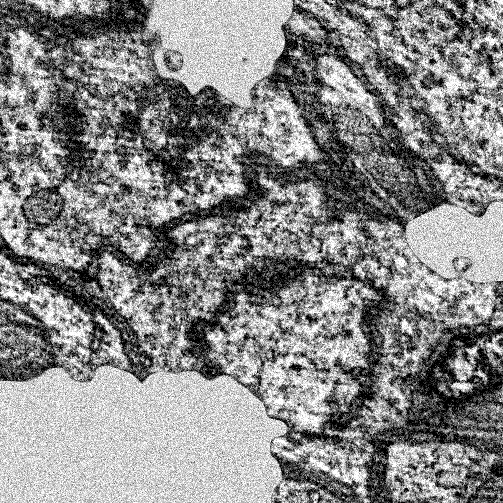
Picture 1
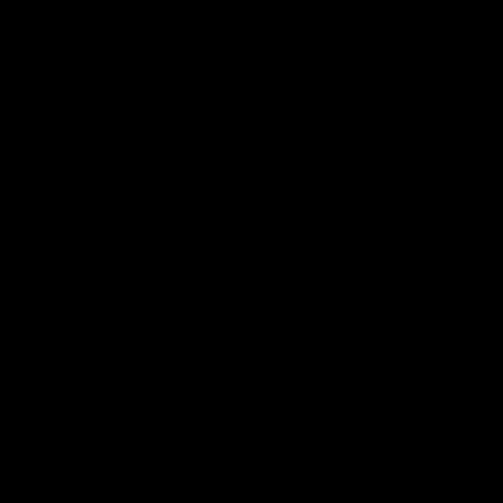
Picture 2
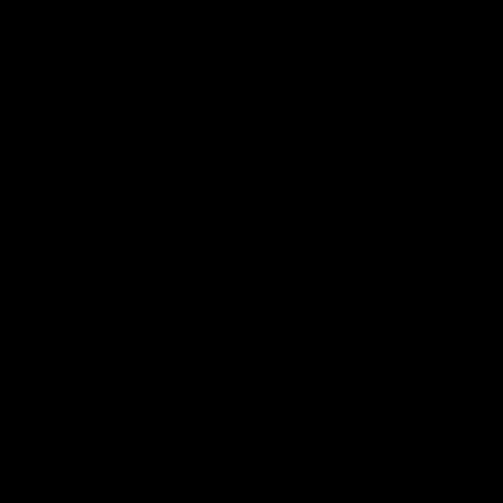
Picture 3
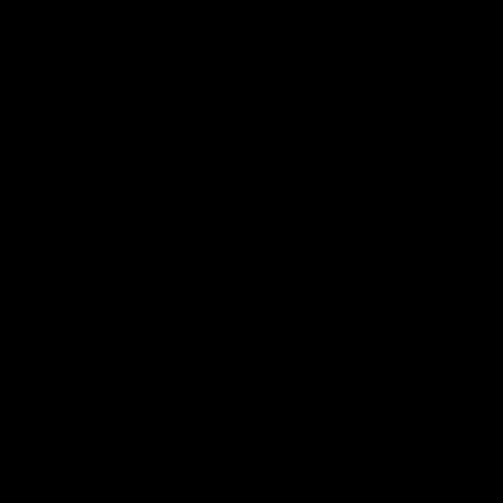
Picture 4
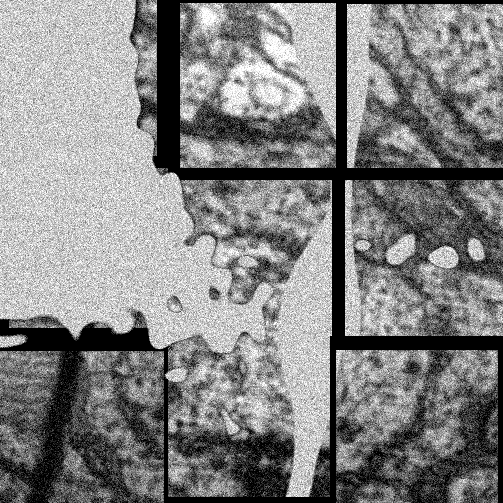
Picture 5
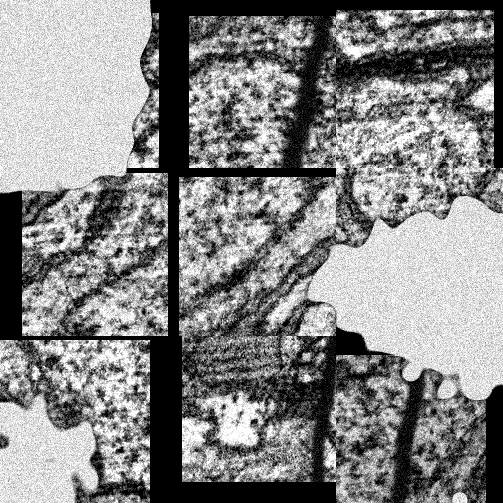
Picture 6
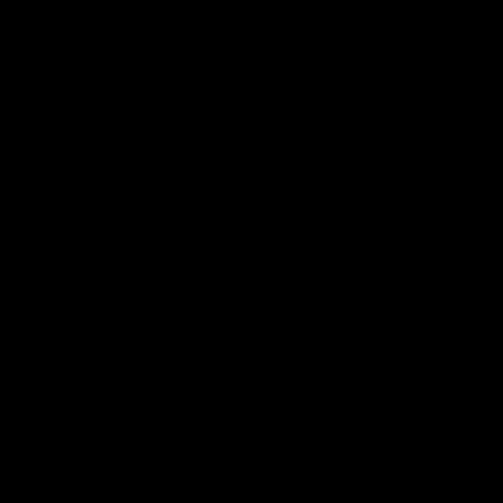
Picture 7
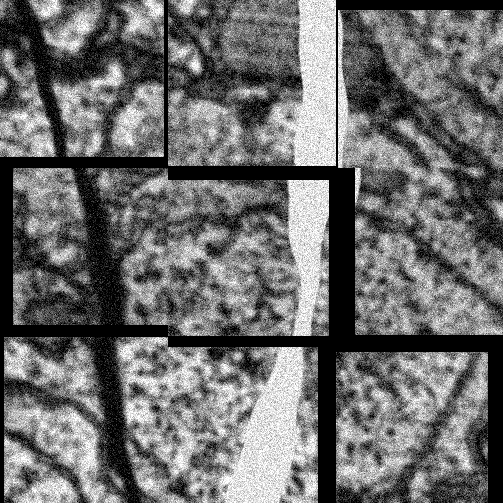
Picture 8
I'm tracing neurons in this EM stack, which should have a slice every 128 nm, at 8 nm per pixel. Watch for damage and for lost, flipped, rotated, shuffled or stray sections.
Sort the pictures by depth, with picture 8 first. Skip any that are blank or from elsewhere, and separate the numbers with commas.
8, 6, 5, 1

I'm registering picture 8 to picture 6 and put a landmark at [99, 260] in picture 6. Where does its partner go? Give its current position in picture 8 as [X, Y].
[459, 257]

